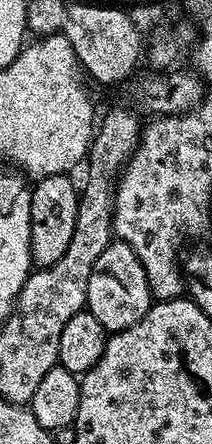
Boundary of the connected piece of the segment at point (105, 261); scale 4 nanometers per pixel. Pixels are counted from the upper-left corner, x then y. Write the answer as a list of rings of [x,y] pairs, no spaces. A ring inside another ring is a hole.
[[[119,241],[109,243],[106,249],[102,249],[102,257],[94,261],[88,282],[86,310],[98,317],[105,332],[115,333],[138,322],[151,309],[153,302],[146,269],[142,269],[142,261],[138,261],[134,249]]]

